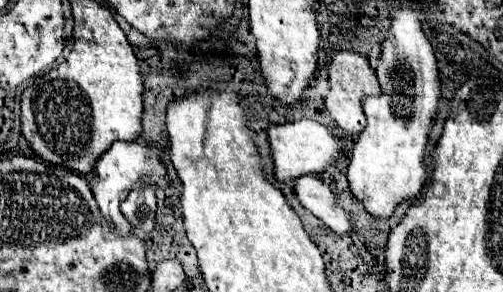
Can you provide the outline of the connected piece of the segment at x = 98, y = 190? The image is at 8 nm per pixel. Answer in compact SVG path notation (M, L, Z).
M115 141L111 145L111 149L105 151L97 159L95 173L87 175L87 181L91 185L91 191L97 199L97 203L99 203L101 213L105 215L109 225L115 229L115 233L121 233L121 235L125 235L129 231L129 221L119 211L119 203L129 195L129 191L133 191L137 187L143 187L143 185L157 185L157 187L169 185L169 177L167 177L165 165L161 163L157 147L147 145L145 141L131 141L131 143Z

